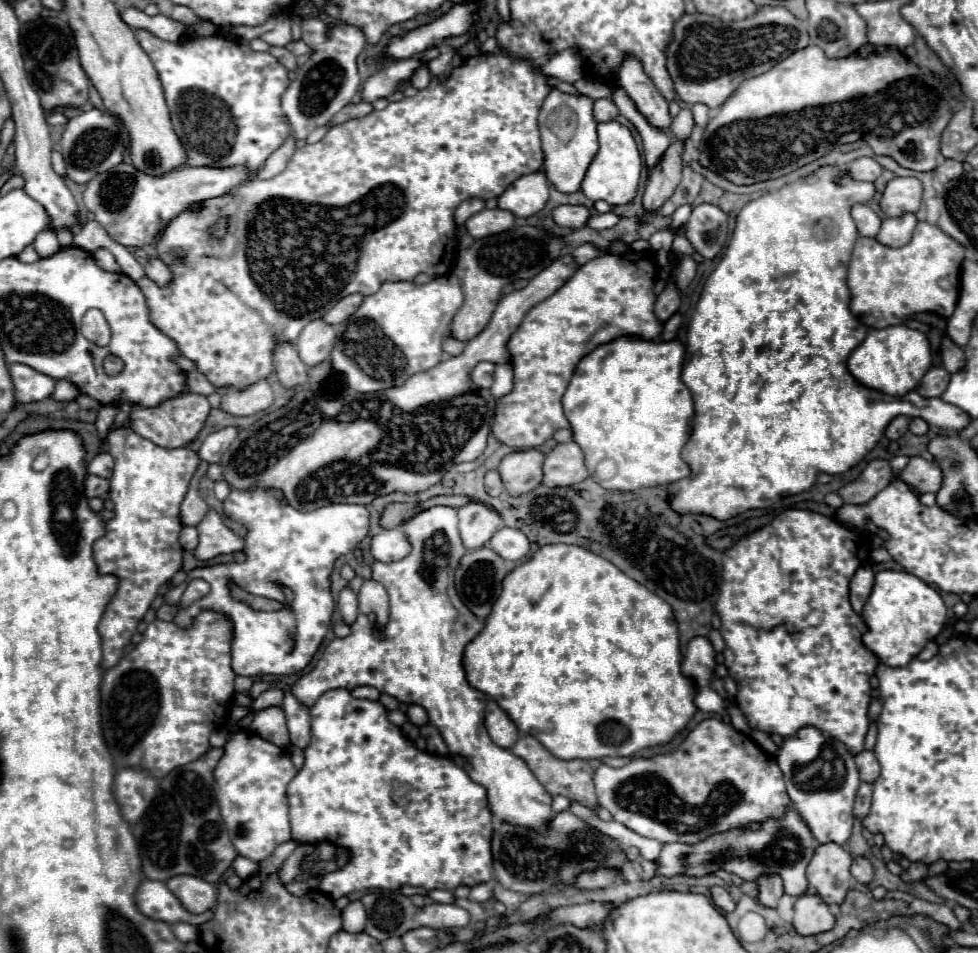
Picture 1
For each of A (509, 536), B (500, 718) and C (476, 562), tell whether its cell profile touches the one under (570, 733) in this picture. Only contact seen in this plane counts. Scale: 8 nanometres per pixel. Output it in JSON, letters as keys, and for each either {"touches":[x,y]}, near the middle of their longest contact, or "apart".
{"A":{"touches":[522,559]},"B":{"touches":[506,713]},"C":{"touches":[498,595]}}

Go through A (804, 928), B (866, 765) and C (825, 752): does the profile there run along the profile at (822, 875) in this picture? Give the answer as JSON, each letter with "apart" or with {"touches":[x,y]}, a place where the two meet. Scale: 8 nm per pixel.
{"A":{"touches":[821,898]},"B":"apart","C":{"touches":[832,841]}}

